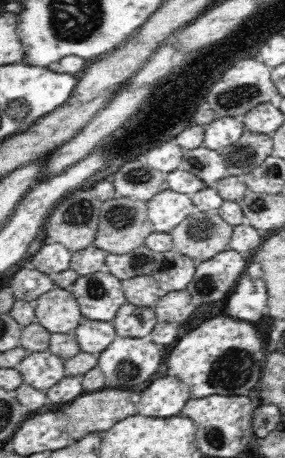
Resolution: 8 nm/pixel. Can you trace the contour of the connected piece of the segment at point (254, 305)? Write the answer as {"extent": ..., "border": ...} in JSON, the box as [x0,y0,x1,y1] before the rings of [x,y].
{"extent":[224,273,268,321],"border":[[[244,273],[224,303],[228,305],[228,315],[246,321],[258,321],[262,317],[266,301],[268,301],[268,293],[264,281]]]}

